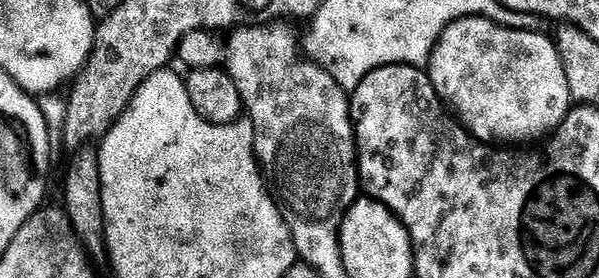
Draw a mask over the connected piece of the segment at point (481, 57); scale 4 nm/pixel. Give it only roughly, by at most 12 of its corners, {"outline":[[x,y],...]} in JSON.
{"outline":[[454,20],[439,99],[476,140],[542,141],[573,107],[550,35]]}

